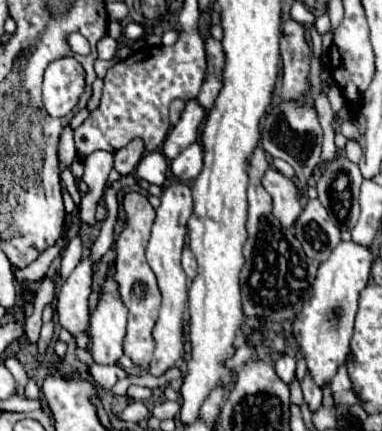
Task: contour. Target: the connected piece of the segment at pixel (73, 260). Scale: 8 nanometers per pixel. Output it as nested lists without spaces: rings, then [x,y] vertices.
[[[81,234],[73,236],[69,240],[65,252],[63,252],[63,262],[61,262],[61,276],[63,276],[63,280],[67,280],[69,272],[79,264],[79,260],[81,260]]]

